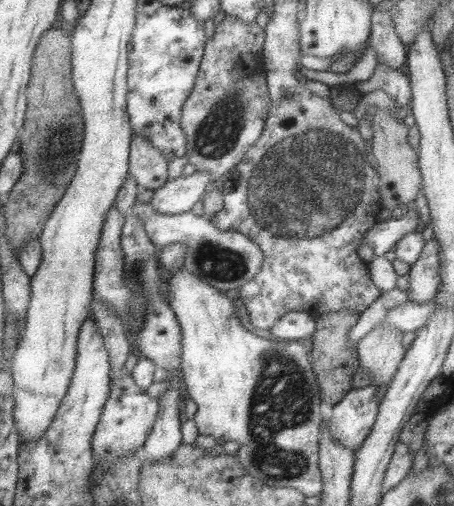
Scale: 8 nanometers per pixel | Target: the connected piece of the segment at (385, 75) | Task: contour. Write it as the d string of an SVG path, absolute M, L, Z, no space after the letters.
M376 64L369 79L358 82L352 88L363 94L381 89L395 99L395 105L388 108L394 114L401 106L410 103L410 79L405 69L398 70L385 64Z

